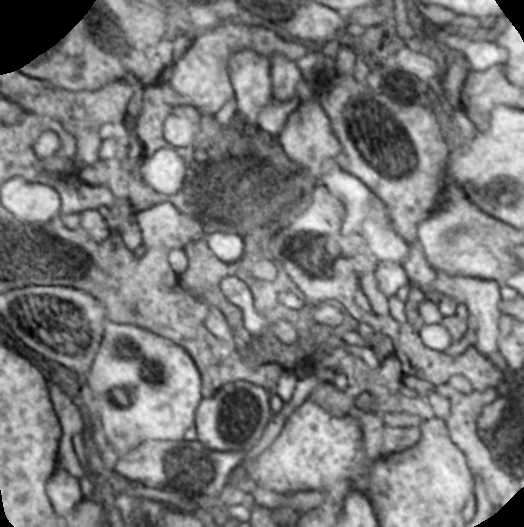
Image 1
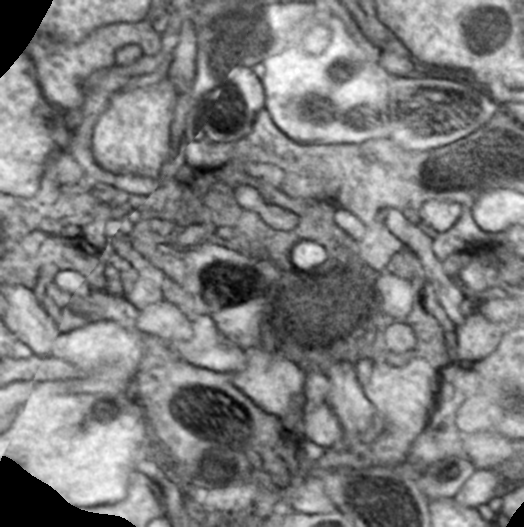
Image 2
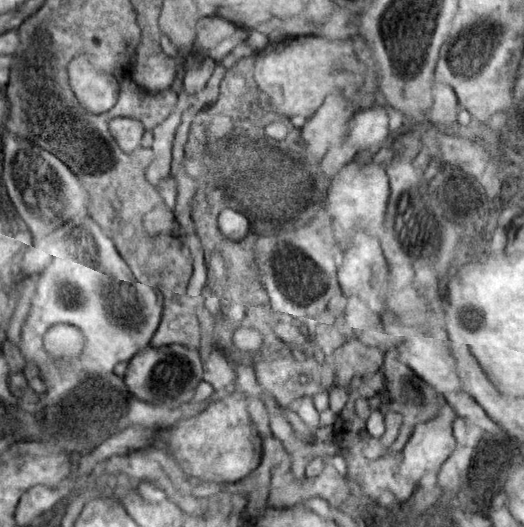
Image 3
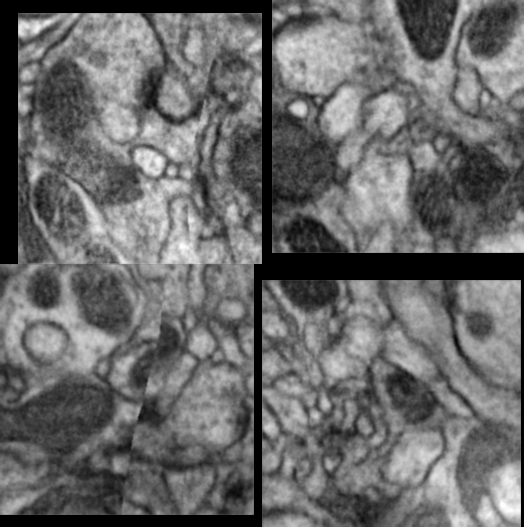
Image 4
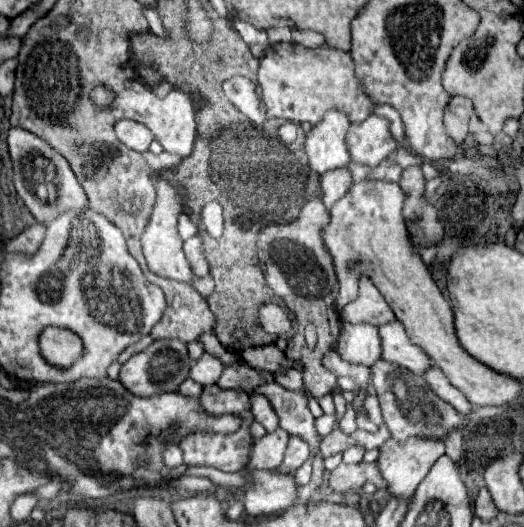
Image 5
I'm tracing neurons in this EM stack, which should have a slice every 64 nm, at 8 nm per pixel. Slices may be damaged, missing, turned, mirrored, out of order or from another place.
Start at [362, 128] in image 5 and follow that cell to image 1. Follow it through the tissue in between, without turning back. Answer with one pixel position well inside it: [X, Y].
[286, 74]

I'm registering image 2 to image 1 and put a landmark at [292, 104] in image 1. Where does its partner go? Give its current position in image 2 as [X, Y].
[308, 410]

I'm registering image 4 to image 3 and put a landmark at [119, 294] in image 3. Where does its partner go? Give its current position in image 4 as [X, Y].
[99, 292]

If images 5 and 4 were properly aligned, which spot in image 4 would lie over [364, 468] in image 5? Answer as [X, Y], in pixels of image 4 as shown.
[363, 471]

